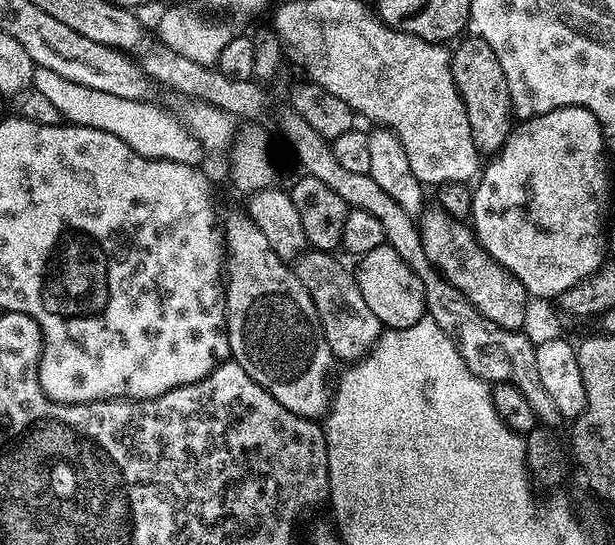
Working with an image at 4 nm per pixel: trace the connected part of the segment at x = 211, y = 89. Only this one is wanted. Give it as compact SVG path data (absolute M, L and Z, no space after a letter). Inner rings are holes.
M161 44L158 47L158 50L151 51L143 59L145 70L154 83L161 85L162 82L163 85L178 90L186 99L211 104L223 112L232 114L234 119L241 121L242 118L245 122L270 122L285 137L286 144L301 161L302 171L305 174L315 176L315 180L323 180L327 188L332 188L337 195L343 196L343 200L350 208L371 212L371 216L375 216L375 220L383 224L387 245L395 248L395 252L399 252L399 256L403 256L406 264L417 273L419 280L423 280L428 317L433 318L435 324L439 324L439 328L447 332L447 336L451 336L471 373L490 384L494 382L515 384L523 392L523 396L527 396L527 402L531 404L531 408L535 408L538 419L544 425L553 428L558 425L556 422L562 421L559 408L555 408L555 400L547 396L547 388L543 388L539 380L534 339L529 339L521 330L499 328L499 324L484 318L447 279L441 276L431 264L431 260L427 260L427 252L423 252L421 231L414 217L403 208L399 208L399 204L395 204L395 200L391 200L391 196L387 196L387 192L383 192L383 188L375 184L370 174L350 172L347 168L343 168L339 160L335 160L330 139L319 136L319 132L315 132L315 128L311 128L311 124L307 124L307 120L303 120L303 116L299 116L299 112L295 112L292 106L288 104L276 106L269 99L269 94L265 91L268 89L264 85L253 80L231 80L213 66L204 66L187 56L179 56L179 52L175 52L170 46Z

